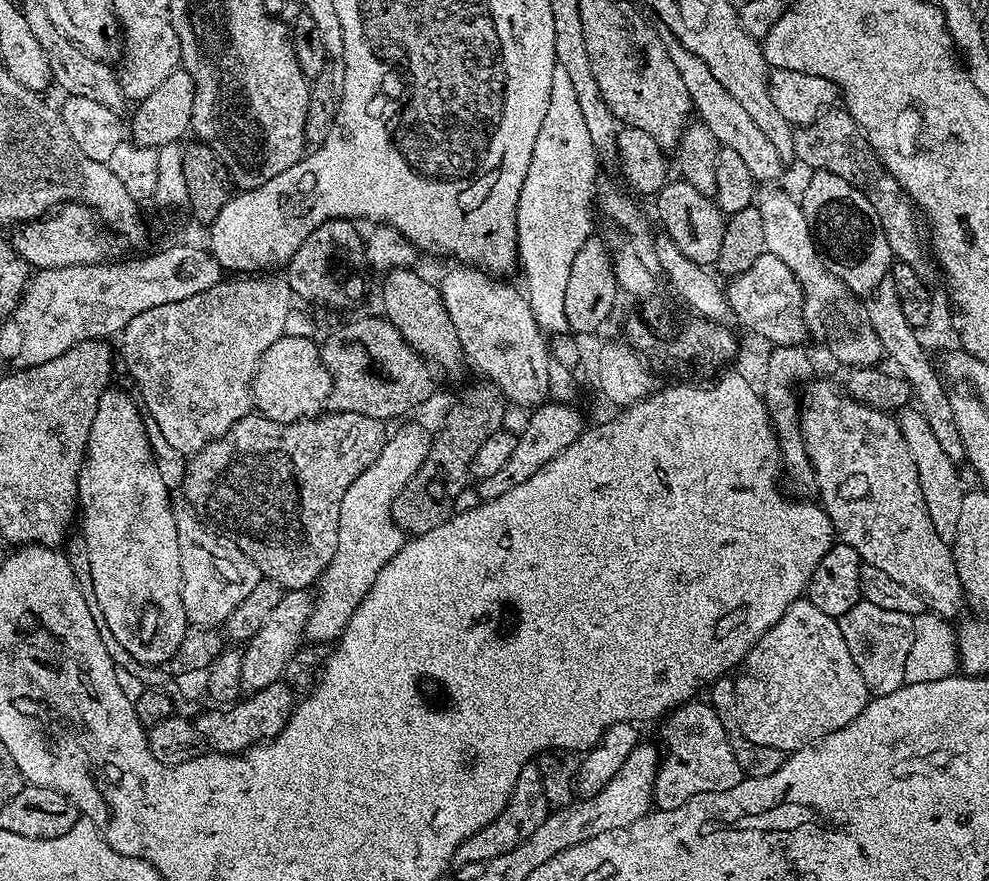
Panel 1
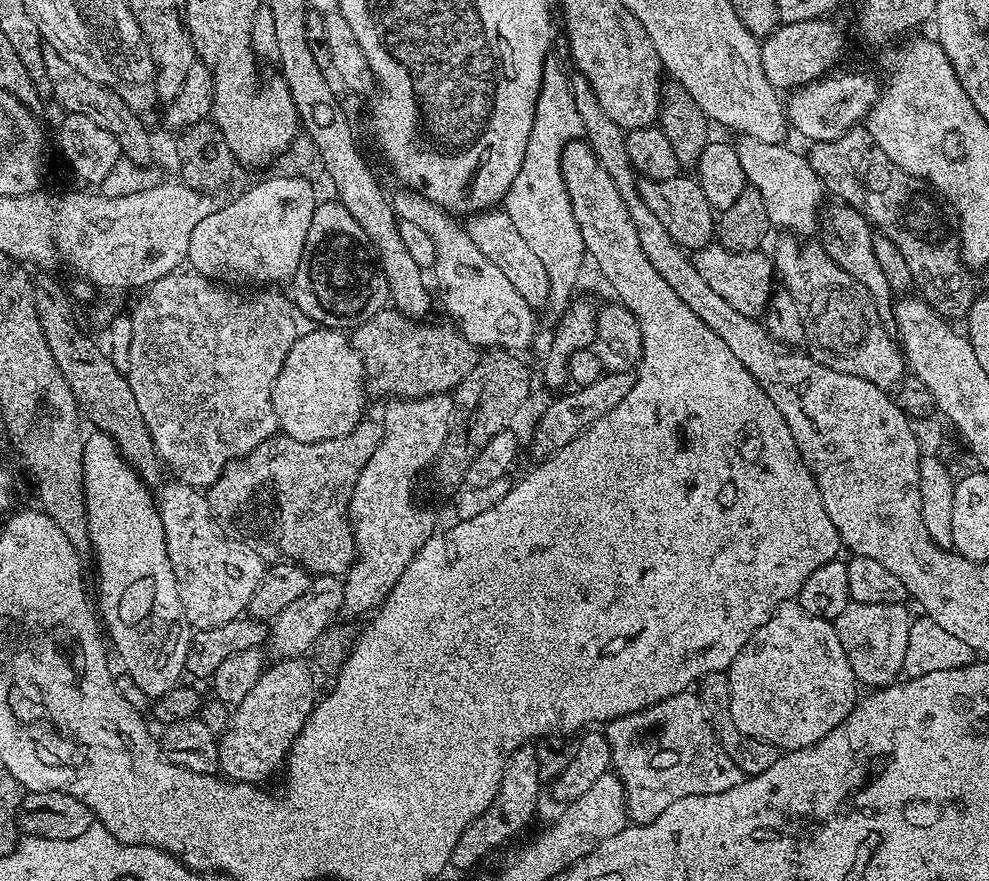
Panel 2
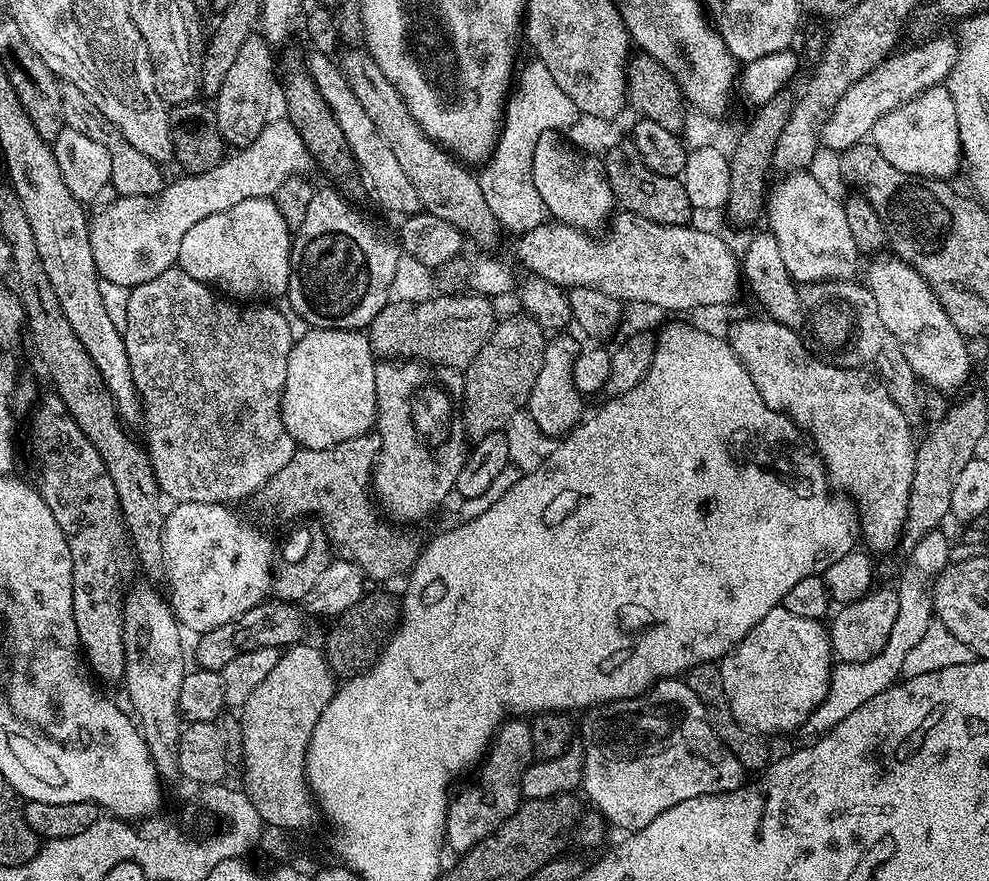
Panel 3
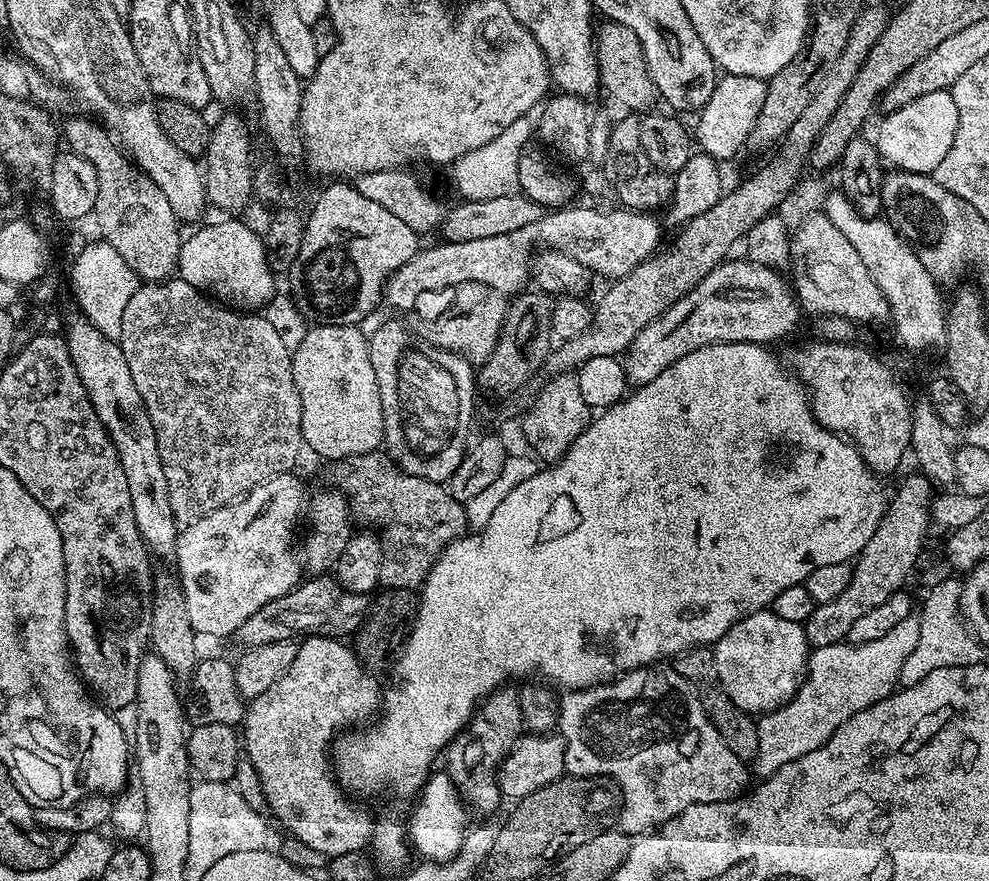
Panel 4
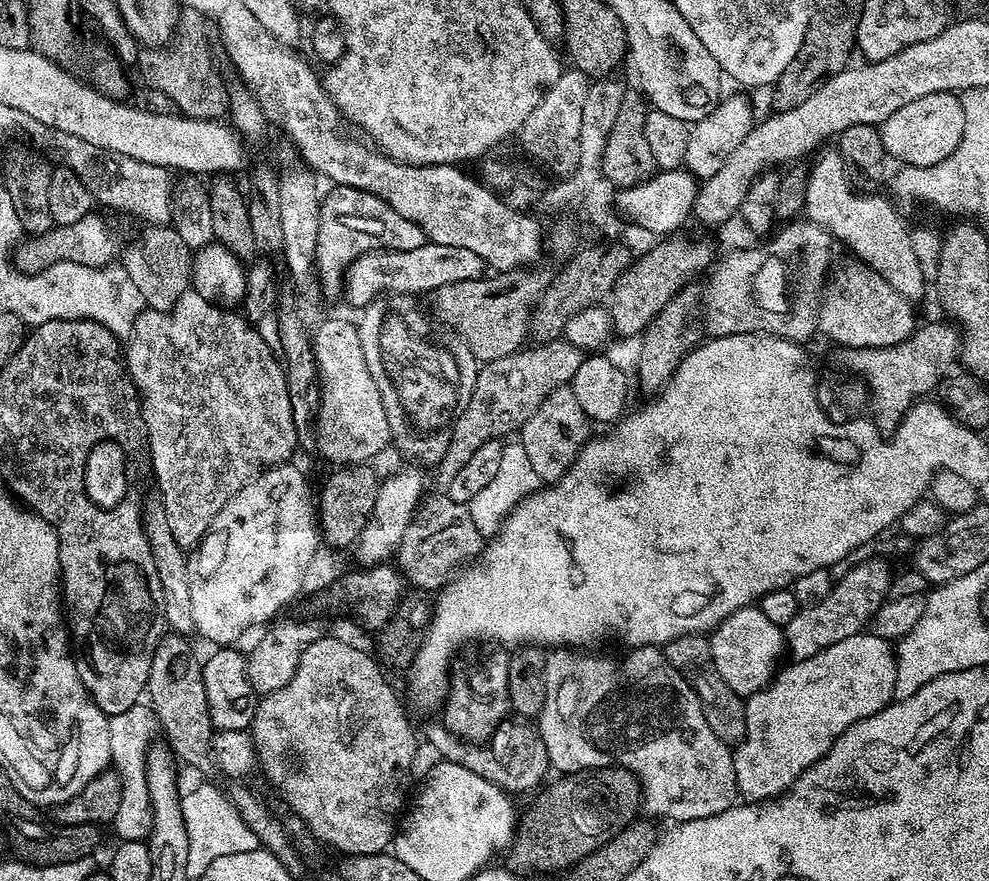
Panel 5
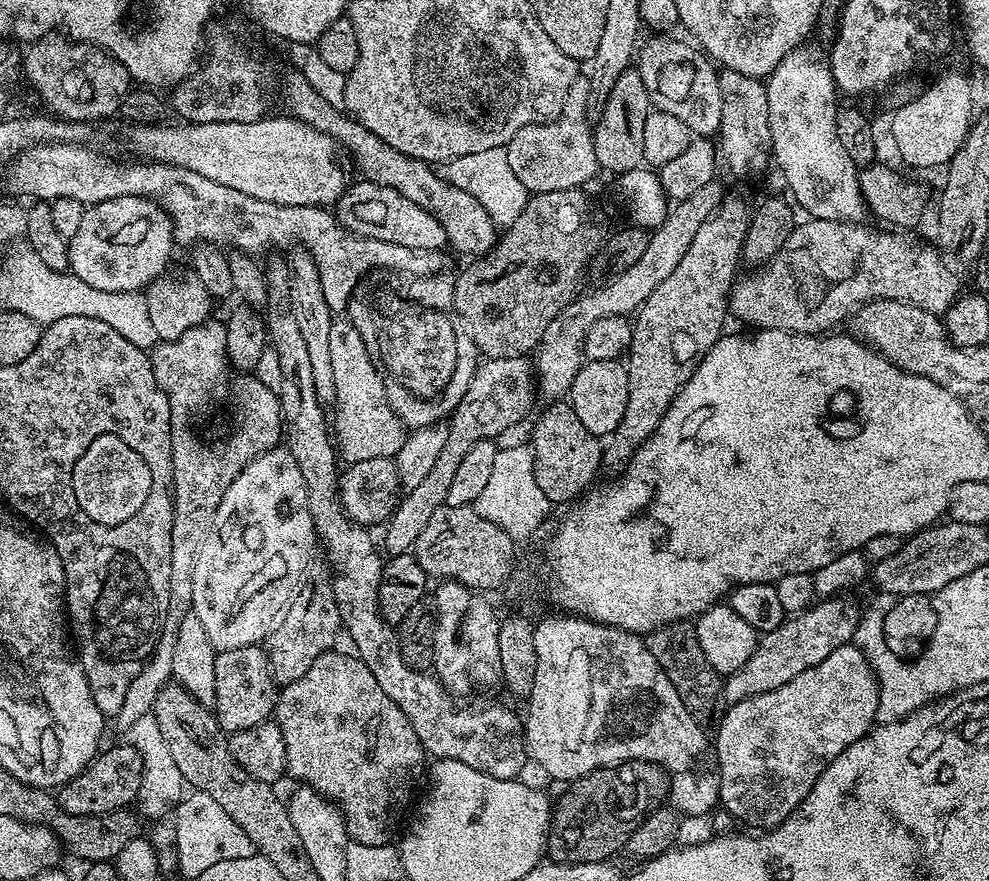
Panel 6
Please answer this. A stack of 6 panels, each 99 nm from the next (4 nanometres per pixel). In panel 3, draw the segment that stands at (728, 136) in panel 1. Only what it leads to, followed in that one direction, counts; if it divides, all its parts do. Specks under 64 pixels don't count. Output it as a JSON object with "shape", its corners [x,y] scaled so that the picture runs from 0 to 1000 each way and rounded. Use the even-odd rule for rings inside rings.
{"shape":[[[810,193],[792,201],[793,204],[785,215],[778,217],[775,222],[776,262],[787,270],[787,280],[791,294],[795,297],[795,306],[806,320],[806,323],[827,322],[836,318],[861,318],[866,312],[866,293],[868,285],[863,277],[862,267],[855,252],[855,238],[852,230],[844,227],[823,201],[820,194]]]}

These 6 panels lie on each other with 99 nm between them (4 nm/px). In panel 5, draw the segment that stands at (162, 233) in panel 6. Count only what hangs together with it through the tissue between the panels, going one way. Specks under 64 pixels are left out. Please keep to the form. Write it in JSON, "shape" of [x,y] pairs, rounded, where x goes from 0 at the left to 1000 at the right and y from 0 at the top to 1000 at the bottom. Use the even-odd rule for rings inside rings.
{"shape":[[[90,243],[79,247],[79,252],[59,254],[41,268],[28,268],[20,274],[14,286],[14,295],[20,308],[35,311],[60,295],[79,297],[83,302],[104,304],[112,301],[122,285],[121,268],[98,243]]]}

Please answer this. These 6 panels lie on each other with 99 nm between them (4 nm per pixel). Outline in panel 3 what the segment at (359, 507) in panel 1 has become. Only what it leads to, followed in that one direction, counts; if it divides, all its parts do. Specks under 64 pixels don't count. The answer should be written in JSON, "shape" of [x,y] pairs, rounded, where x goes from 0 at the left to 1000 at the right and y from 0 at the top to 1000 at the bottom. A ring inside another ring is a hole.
{"shape":[[[392,406],[381,412],[378,443],[380,444],[378,486],[384,493],[384,521],[381,522],[376,537],[379,566],[383,575],[397,591],[429,590],[453,562],[456,564],[460,560],[463,537],[467,535],[469,528],[471,496],[468,426],[459,418],[423,409]]]}

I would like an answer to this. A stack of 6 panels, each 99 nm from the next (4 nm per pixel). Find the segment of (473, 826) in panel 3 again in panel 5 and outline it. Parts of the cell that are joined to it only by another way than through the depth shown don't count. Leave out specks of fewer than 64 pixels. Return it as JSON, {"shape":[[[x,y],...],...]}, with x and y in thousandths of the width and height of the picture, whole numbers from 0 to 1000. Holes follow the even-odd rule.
{"shape":[[[509,739],[506,740],[491,746],[489,754],[481,754],[478,758],[461,756],[455,763],[453,792],[447,800],[447,809],[449,808],[447,821],[454,831],[458,831],[466,840],[478,847],[484,847],[496,840],[503,824],[509,817],[515,816],[516,813],[514,798],[515,746]]]}

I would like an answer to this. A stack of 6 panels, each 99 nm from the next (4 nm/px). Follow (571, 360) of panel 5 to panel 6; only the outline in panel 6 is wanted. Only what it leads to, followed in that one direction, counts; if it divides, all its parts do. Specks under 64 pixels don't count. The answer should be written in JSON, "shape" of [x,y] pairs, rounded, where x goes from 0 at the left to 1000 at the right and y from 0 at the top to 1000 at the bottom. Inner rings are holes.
{"shape":[[[528,404],[524,406],[504,406],[503,409],[490,407],[488,411],[482,412],[479,429],[475,429],[475,438],[471,438],[471,447],[467,447],[467,456],[463,456],[463,461],[457,467],[457,471],[452,478],[451,502],[447,506],[446,513],[443,514],[443,521],[440,522],[438,531],[431,537],[431,543],[427,543],[427,547],[423,547],[423,552],[412,555],[407,560],[406,566],[396,578],[390,591],[392,600],[388,604],[386,622],[389,628],[392,625],[391,630],[393,632],[404,631],[407,627],[417,627],[420,623],[423,606],[427,606],[427,602],[431,602],[431,593],[435,593],[435,588],[439,588],[439,583],[450,575],[449,566],[455,556],[455,546],[459,544],[459,537],[467,526],[467,520],[471,520],[475,506],[479,506],[479,502],[505,496],[505,490],[520,485],[537,465],[538,445],[540,449],[539,431],[539,414]]]}

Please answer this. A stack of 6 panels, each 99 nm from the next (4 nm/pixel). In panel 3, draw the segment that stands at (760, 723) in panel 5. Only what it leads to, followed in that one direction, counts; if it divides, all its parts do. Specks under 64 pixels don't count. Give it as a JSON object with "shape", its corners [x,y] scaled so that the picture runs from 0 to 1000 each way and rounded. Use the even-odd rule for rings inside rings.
{"shape":[[[943,602],[936,605],[927,617],[921,619],[920,625],[922,628],[919,629],[918,637],[915,638],[914,646],[910,649],[910,663],[908,662],[906,667],[908,701],[904,701],[904,712],[900,715],[900,724],[896,726],[896,733],[884,747],[880,747],[876,751],[868,751],[867,754],[849,751],[842,757],[841,768],[837,775],[837,785],[833,789],[832,797],[821,807],[819,815],[813,822],[812,830],[814,832],[832,833],[837,831],[843,824],[847,824],[847,820],[851,820],[851,815],[855,815],[855,810],[863,810],[863,806],[868,806],[868,801],[872,801],[872,797],[880,797],[880,792],[892,788],[892,783],[896,783],[901,776],[905,776],[911,771],[912,751],[915,750],[916,742],[920,742],[920,738],[924,738],[924,733],[928,733],[928,729],[931,729],[932,723],[936,721],[937,713],[944,706],[940,664],[959,644],[959,635],[961,633],[961,613],[954,610],[952,605],[953,603]]]}

